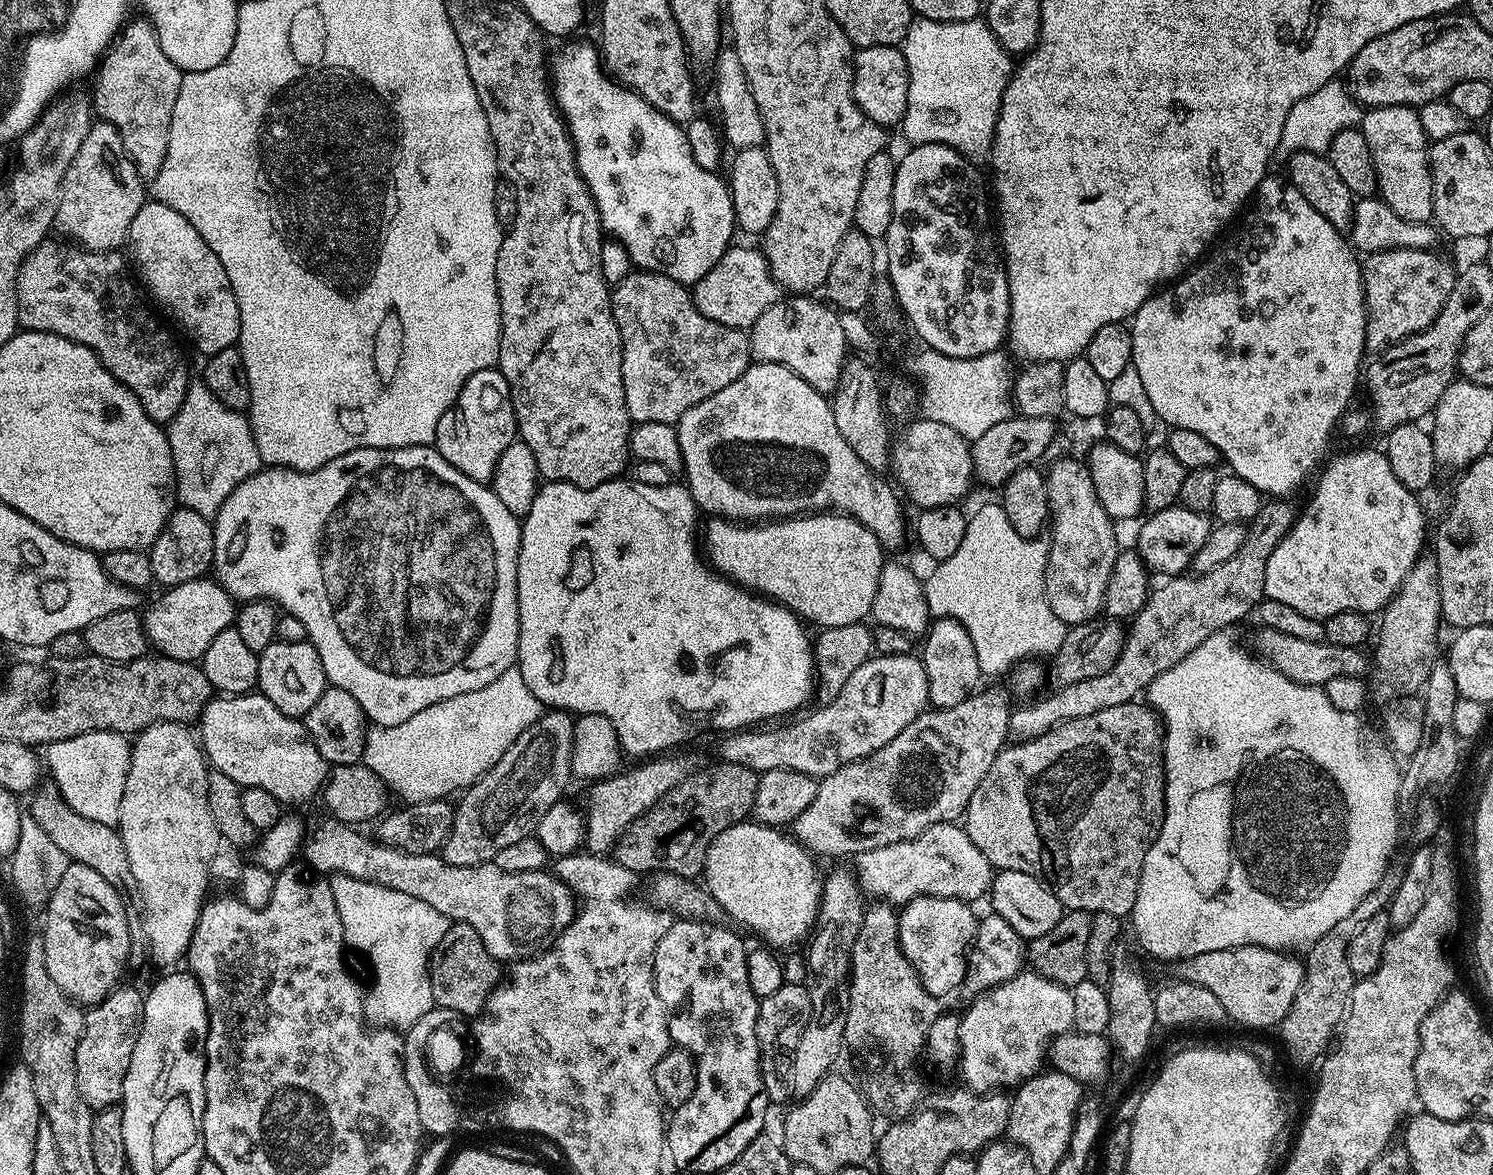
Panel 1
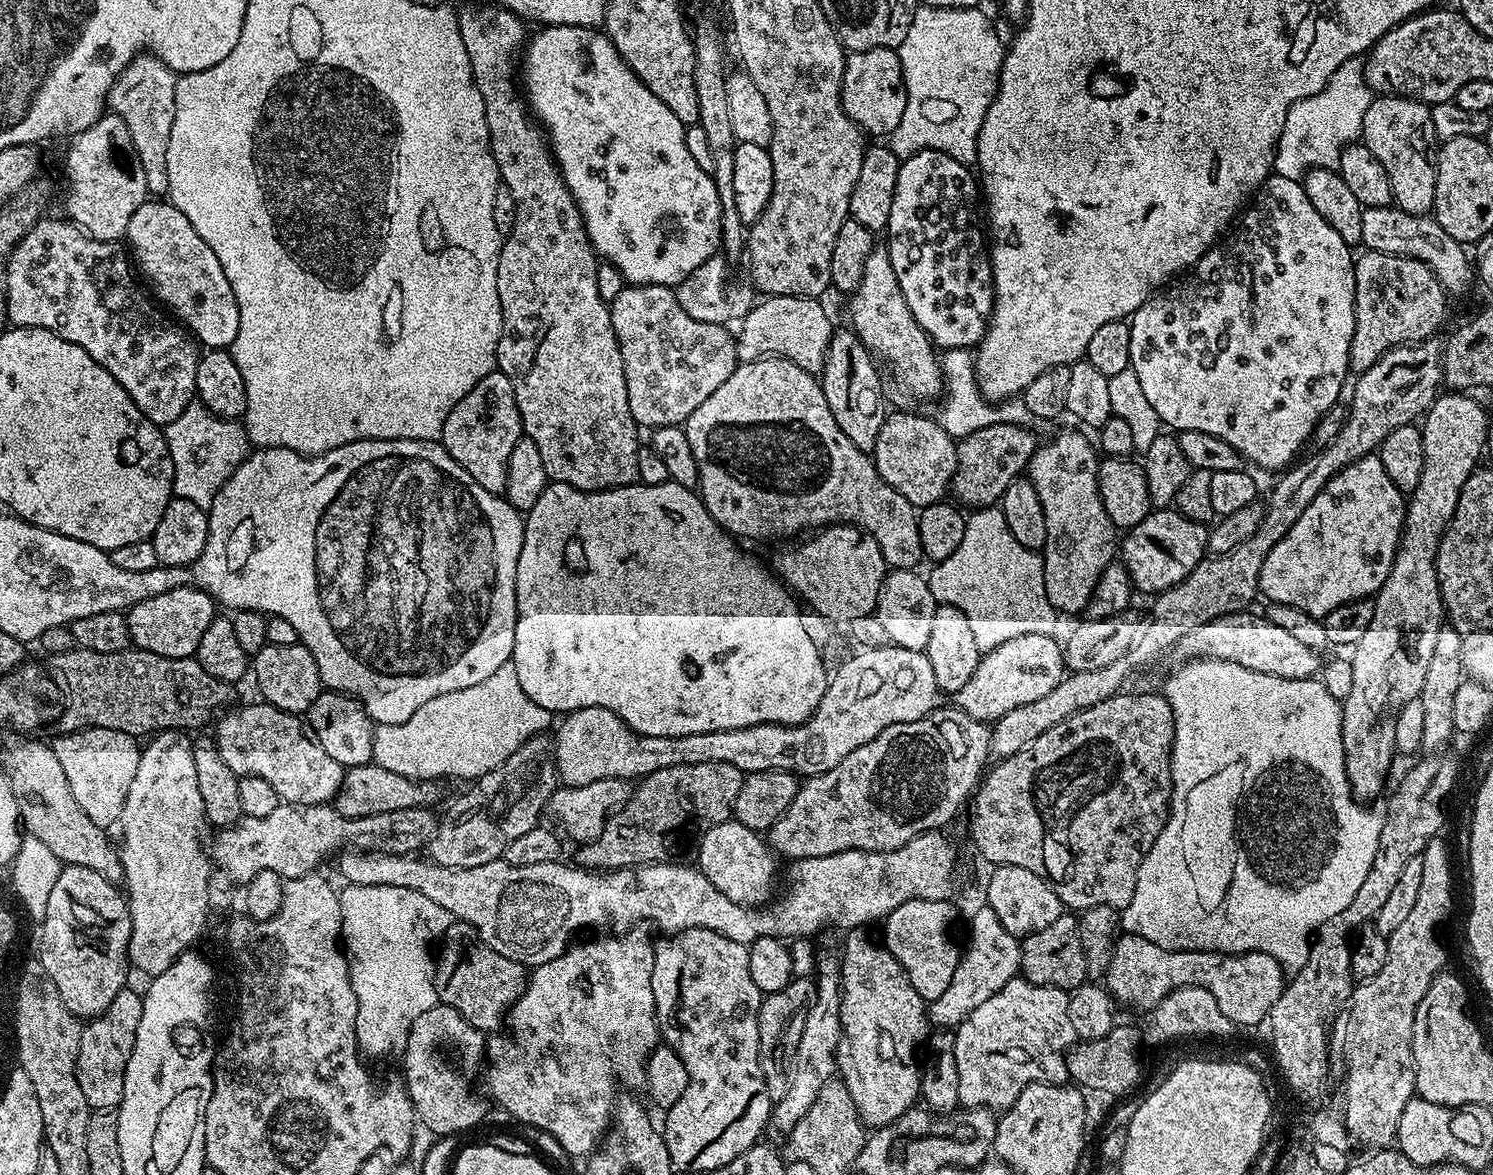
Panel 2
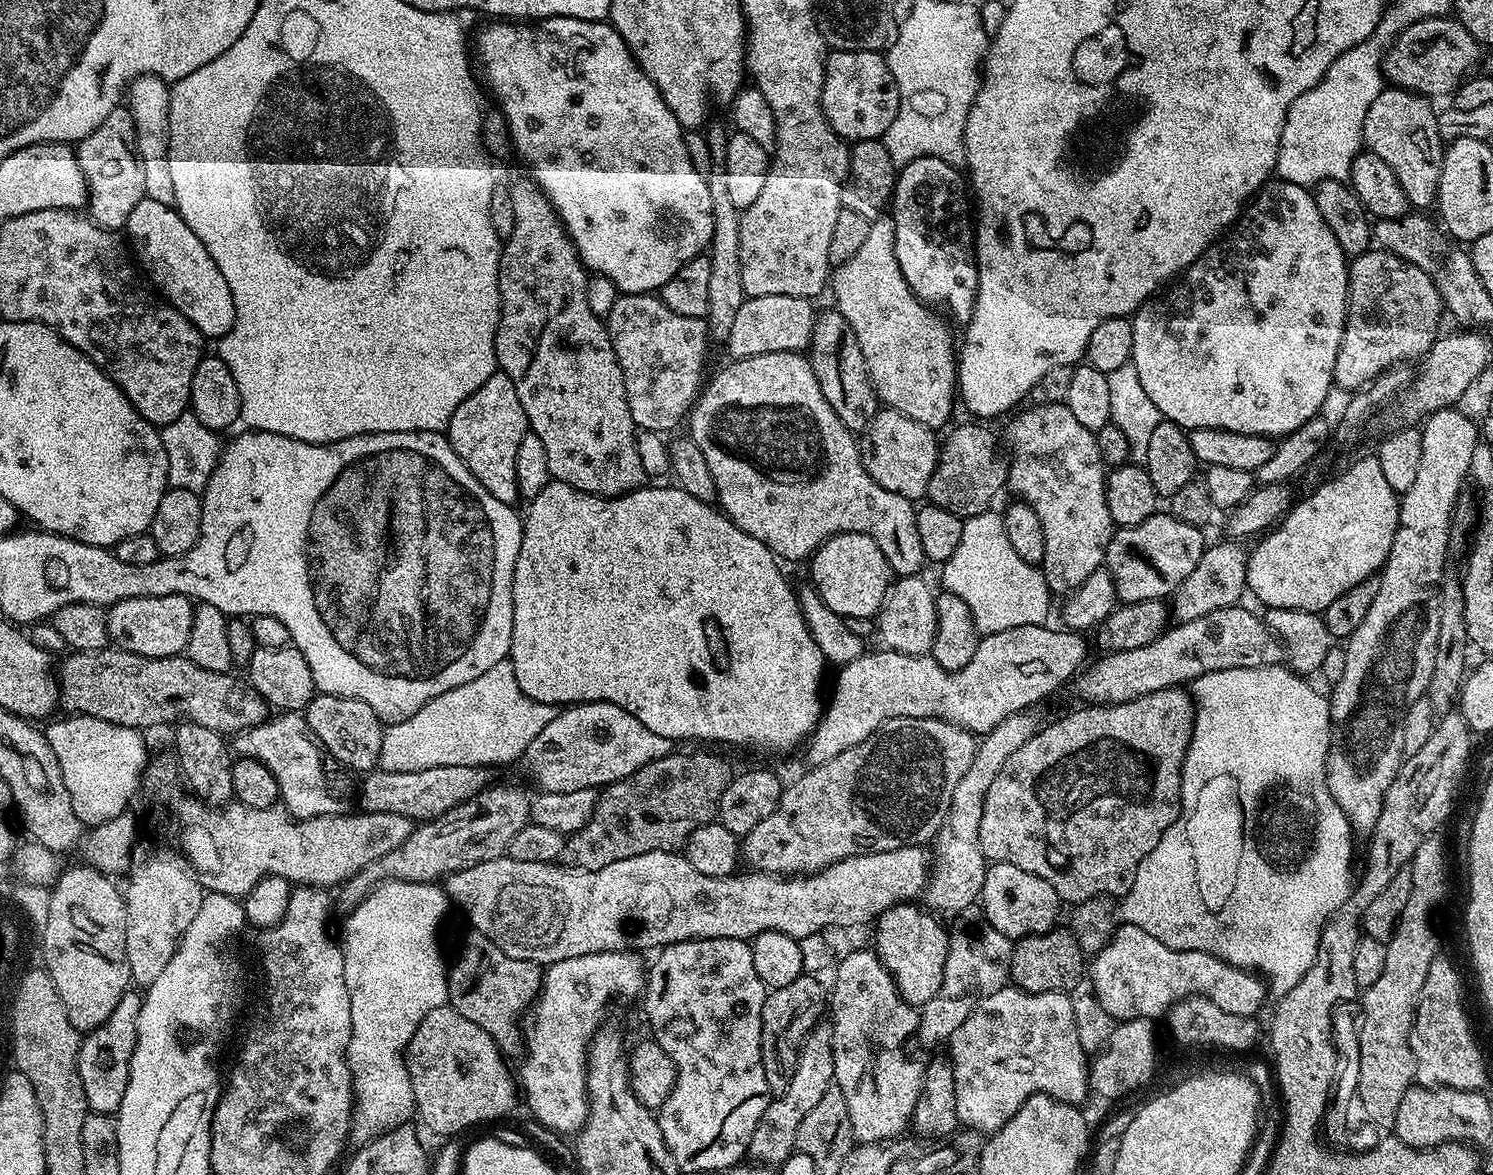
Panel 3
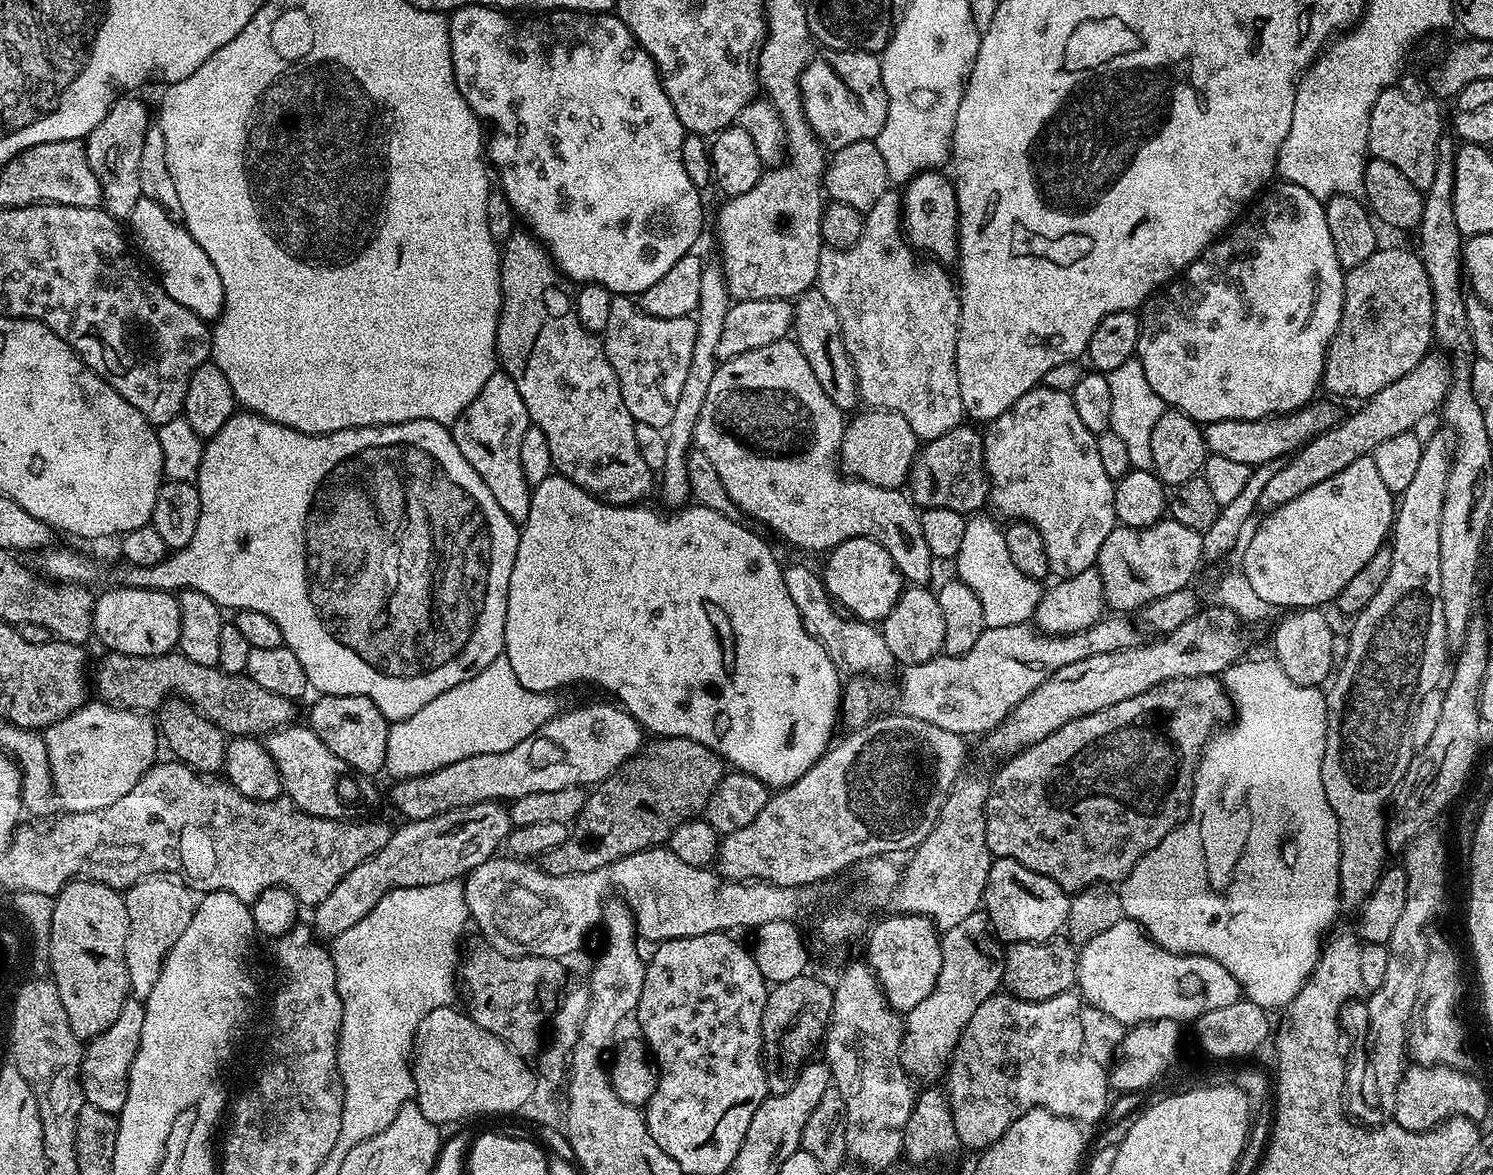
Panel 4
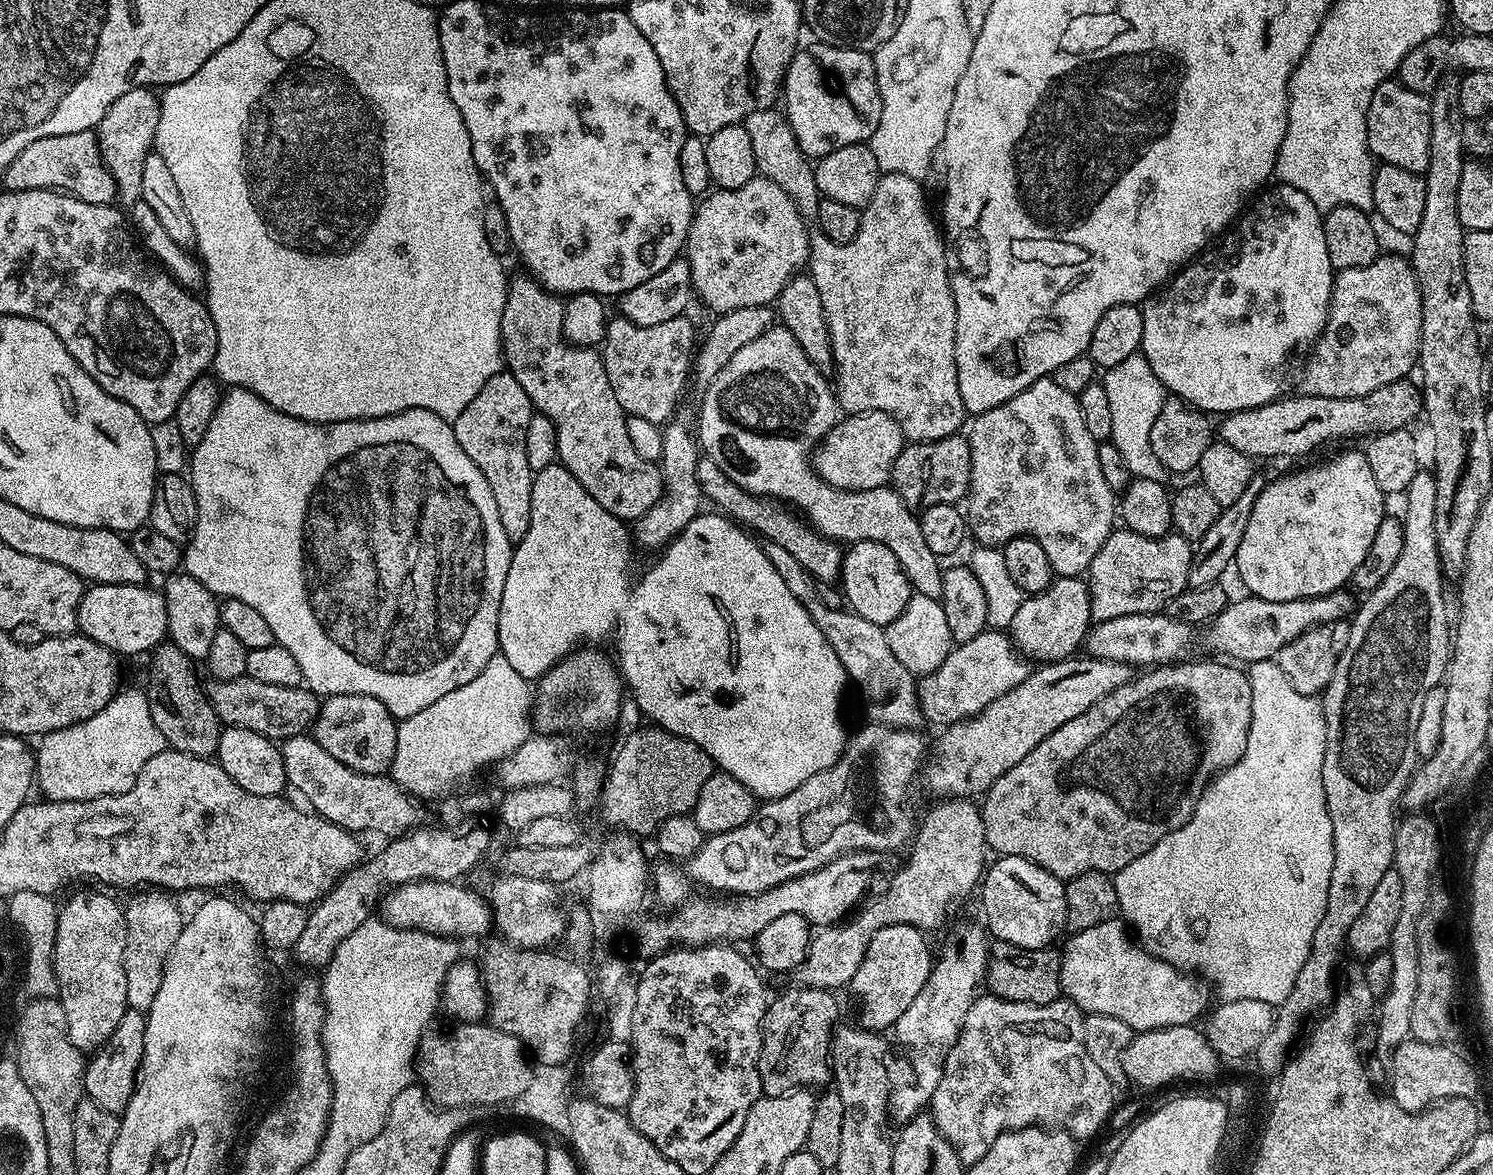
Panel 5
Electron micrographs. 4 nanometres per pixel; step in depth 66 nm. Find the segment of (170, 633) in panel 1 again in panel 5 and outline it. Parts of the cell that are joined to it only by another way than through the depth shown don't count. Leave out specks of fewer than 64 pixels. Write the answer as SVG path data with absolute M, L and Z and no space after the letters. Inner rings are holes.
M92 584L85 587L76 615L77 629L121 657L151 653L165 643L168 622L163 591L156 589L155 592L148 587L144 584Z

